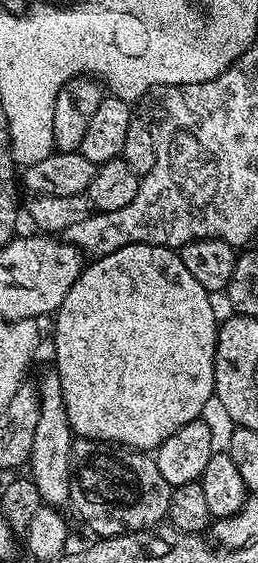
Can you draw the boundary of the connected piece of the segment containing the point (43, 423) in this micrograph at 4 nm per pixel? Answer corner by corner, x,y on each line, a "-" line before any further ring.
47,369
37,379
40,397
40,416
37,433
34,434
33,451
29,462
29,478
37,485
44,504
49,507
66,508
71,502
71,445
73,432
69,425
69,413
65,413
65,401
61,393
59,374

